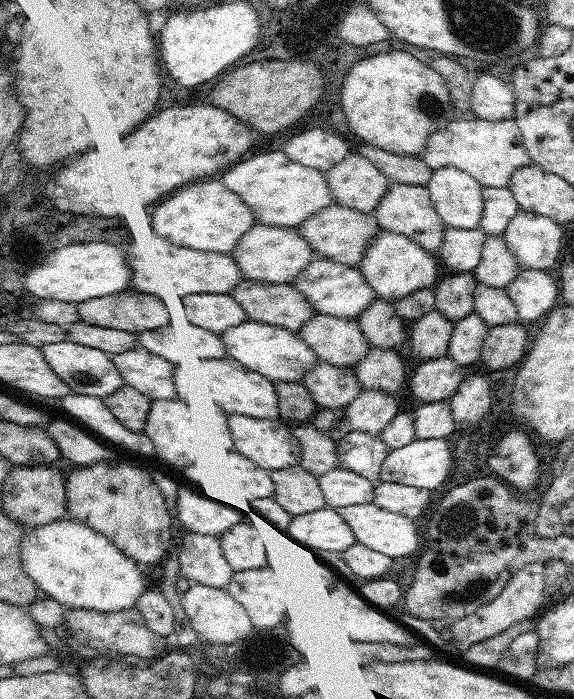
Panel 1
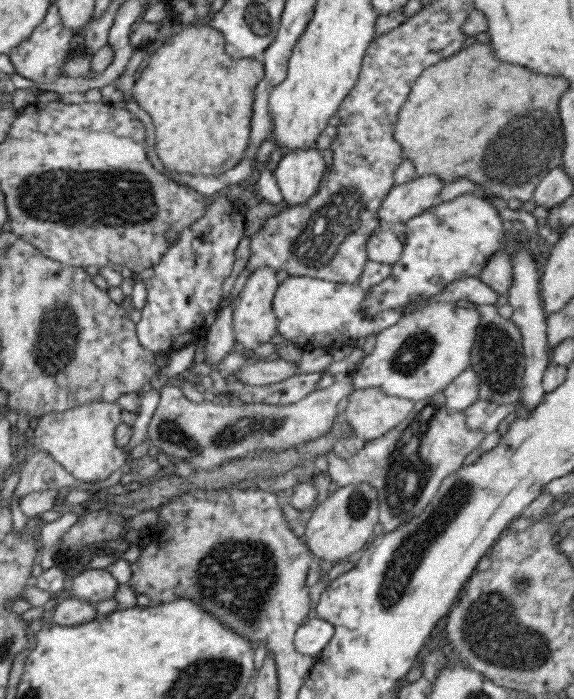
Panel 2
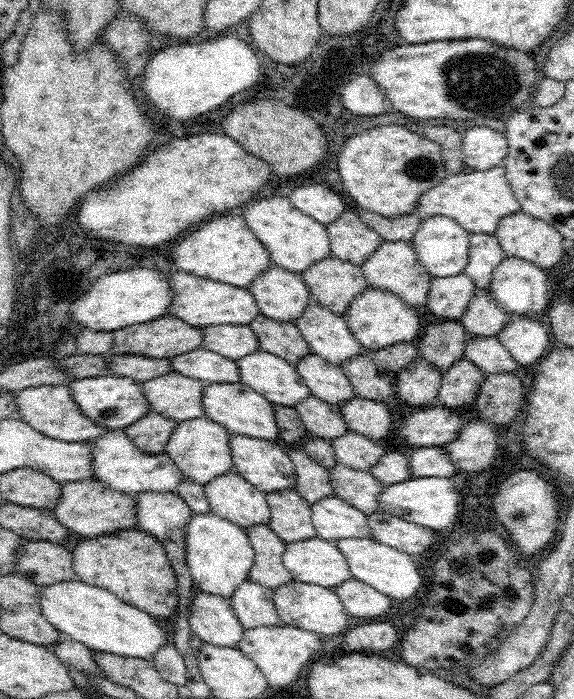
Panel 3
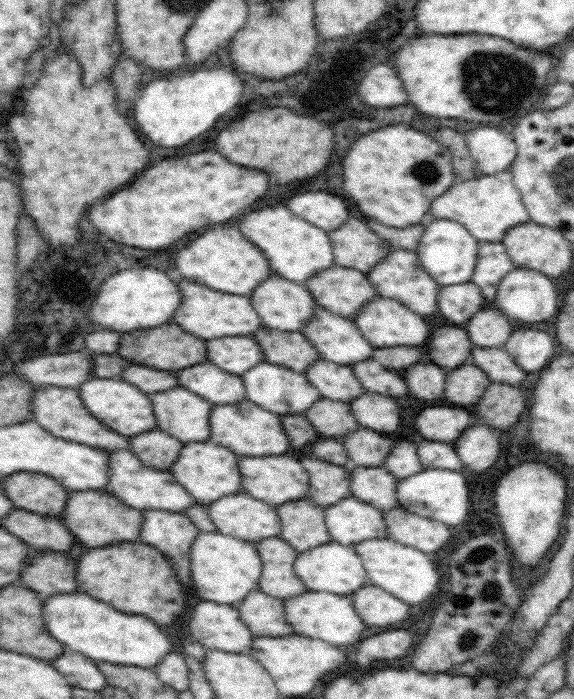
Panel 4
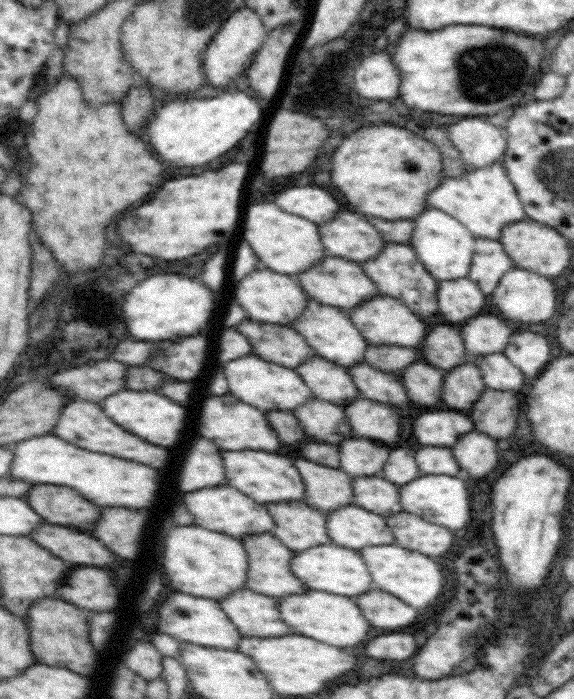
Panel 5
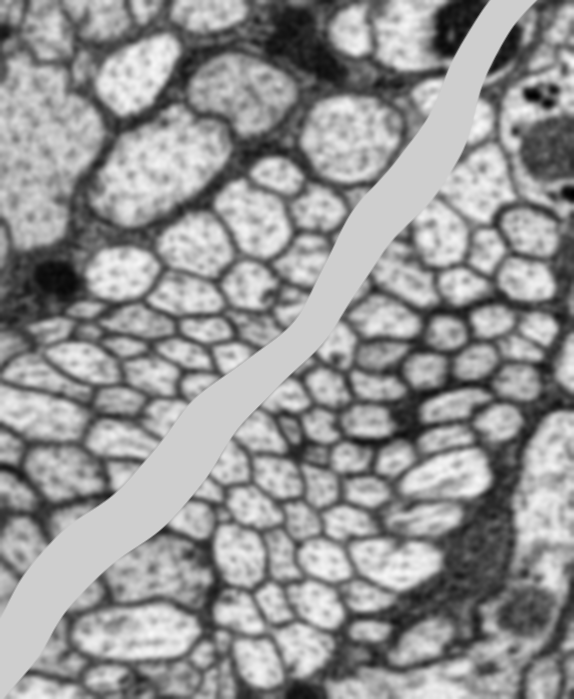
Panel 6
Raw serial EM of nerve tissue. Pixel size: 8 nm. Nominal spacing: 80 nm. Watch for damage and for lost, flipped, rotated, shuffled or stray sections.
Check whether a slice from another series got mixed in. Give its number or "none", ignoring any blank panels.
2

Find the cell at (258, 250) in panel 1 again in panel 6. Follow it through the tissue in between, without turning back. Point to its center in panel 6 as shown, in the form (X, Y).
(248, 287)

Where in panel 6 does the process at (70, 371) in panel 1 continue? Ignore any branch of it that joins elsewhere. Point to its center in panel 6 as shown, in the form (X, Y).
(81, 360)

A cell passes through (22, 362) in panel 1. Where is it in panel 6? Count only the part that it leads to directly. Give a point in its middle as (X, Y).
(24, 369)

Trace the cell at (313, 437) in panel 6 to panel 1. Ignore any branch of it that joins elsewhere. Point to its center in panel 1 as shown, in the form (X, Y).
(330, 388)

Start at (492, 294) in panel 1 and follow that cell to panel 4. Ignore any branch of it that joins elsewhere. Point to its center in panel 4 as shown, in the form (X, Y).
(499, 366)

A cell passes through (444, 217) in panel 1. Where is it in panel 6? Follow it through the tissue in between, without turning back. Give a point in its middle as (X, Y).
(440, 237)

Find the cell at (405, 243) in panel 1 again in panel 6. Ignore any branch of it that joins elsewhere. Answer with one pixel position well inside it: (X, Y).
(378, 316)

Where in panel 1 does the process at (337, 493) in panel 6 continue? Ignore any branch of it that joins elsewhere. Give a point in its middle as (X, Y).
(318, 457)

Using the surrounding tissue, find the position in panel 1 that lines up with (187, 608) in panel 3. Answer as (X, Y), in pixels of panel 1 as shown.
(181, 551)

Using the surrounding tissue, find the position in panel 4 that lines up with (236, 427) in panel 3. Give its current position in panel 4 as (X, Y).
(238, 446)

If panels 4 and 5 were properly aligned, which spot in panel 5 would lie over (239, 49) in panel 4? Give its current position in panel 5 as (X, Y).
(263, 66)

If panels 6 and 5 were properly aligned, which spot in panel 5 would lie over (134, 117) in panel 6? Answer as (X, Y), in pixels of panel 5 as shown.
(193, 171)

